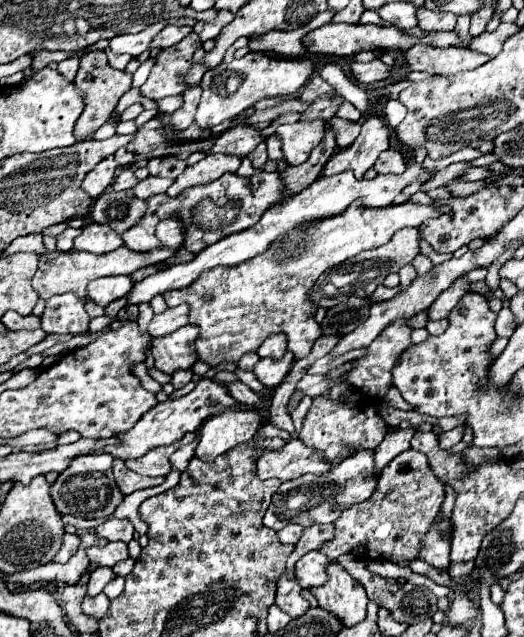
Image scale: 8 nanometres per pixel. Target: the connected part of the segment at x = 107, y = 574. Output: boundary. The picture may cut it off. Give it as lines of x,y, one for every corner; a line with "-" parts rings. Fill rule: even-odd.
97,568
87,584
87,594
89,596
97,596
99,592
103,592
103,588
115,578
115,572
111,568

